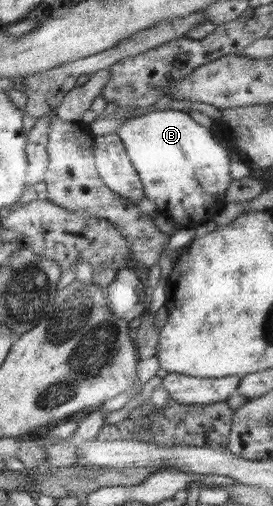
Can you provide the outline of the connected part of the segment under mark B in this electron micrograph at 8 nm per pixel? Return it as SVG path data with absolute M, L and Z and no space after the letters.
M168 108L130 118L115 131L125 144L126 153L138 172L145 198L153 201L158 214L167 216L184 228L203 230L211 226L214 216L226 205L226 192L233 180L230 176L228 147L216 133L214 139L210 129L212 128L198 125L188 111Z

